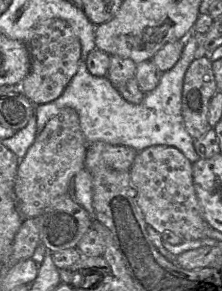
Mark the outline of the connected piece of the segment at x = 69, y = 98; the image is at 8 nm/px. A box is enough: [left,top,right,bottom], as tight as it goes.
[36,32,200,163]

